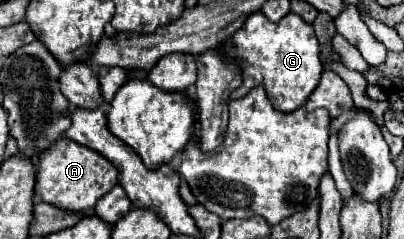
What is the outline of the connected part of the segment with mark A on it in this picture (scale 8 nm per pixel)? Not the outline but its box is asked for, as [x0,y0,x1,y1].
[35,138,117,212]

